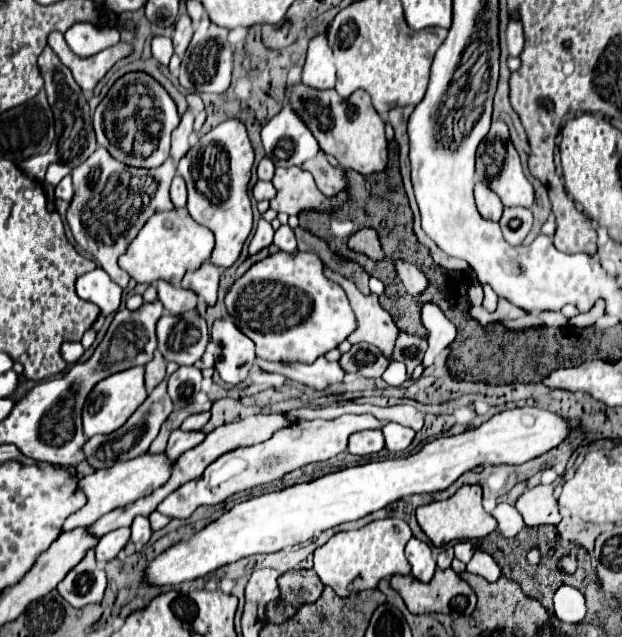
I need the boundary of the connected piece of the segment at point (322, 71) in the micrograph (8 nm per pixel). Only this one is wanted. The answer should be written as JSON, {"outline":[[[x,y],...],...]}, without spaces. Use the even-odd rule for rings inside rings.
{"outline":[[[317,35],[309,41],[307,63],[303,67],[301,83],[311,89],[333,89],[335,87],[335,57],[327,45],[325,35]]]}

